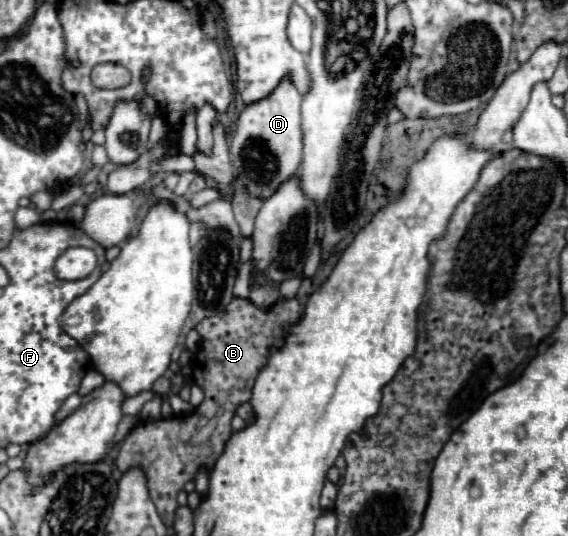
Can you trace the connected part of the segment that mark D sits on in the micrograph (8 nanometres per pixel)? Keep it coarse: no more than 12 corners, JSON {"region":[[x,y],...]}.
{"region":[[284,78],[230,140],[238,180],[268,198],[302,164],[302,94]]}

